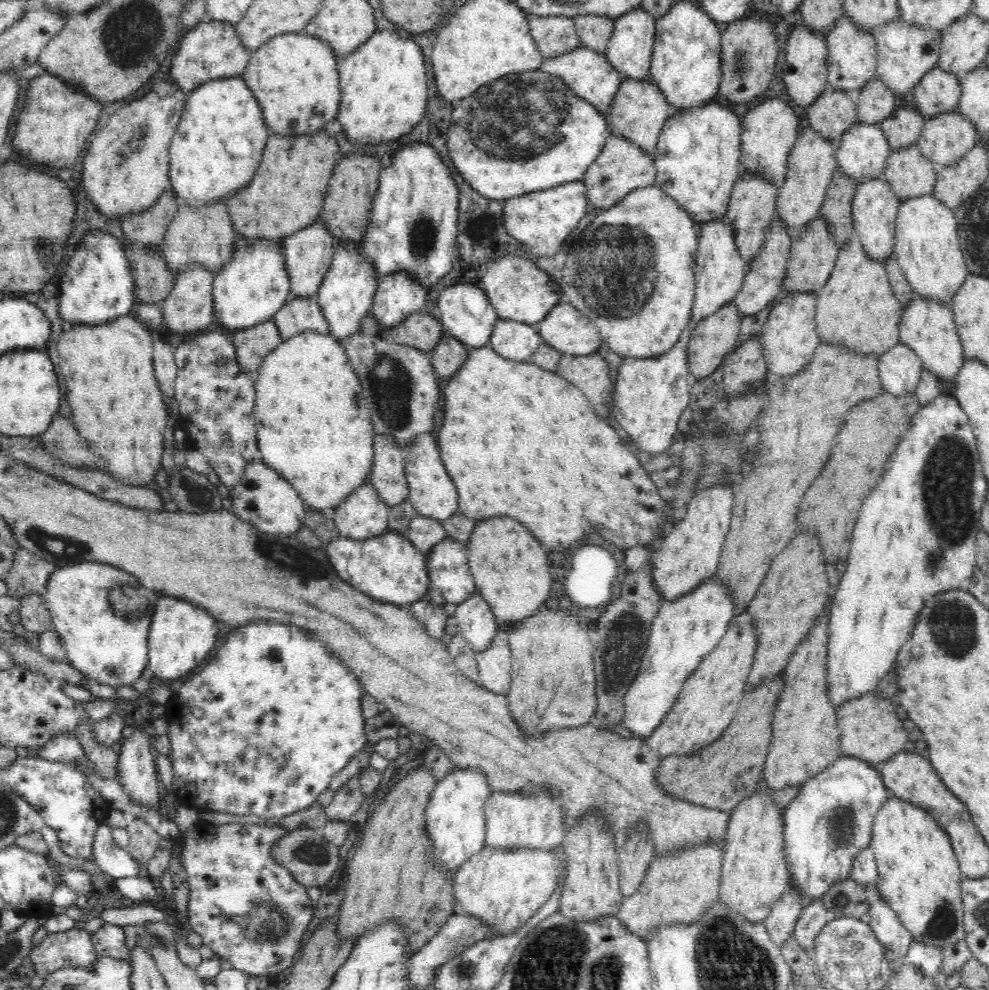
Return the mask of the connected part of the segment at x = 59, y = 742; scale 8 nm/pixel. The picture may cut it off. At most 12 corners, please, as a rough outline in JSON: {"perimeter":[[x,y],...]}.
{"perimeter":[[72,733],[38,748],[51,762],[86,764],[88,757]]}

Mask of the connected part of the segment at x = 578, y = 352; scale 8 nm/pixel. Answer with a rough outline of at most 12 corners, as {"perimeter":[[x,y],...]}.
{"perimeter":[[560,301],[533,325],[563,355],[588,356],[600,348],[596,326]]}

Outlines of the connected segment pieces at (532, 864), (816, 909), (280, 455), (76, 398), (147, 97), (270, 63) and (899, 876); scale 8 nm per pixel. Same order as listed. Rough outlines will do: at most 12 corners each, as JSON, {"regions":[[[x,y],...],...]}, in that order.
{"regions":[[[484,847],[453,874],[456,913],[515,932],[558,886],[558,848]],[[821,899],[801,910],[793,935],[812,951],[816,935],[831,919]],[[343,345],[255,370],[262,461],[308,509],[368,484],[375,432]],[[133,313],[62,325],[80,436],[128,486],[162,467],[168,413]],[[172,80],[116,110],[84,160],[108,218],[170,186],[169,150],[190,91]],[[304,32],[272,37],[240,76],[274,134],[338,116],[334,49]],[[893,796],[870,850],[876,884],[914,940],[965,938],[950,837]]]}

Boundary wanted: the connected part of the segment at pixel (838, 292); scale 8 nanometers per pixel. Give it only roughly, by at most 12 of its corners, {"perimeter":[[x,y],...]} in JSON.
{"perimeter":[[856,235],[816,296],[824,342],[878,356],[904,306]]}

